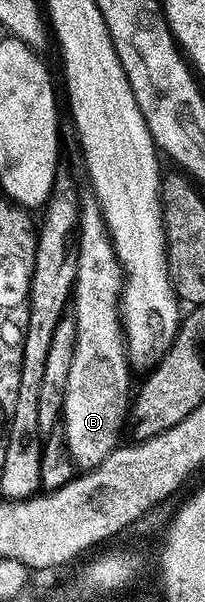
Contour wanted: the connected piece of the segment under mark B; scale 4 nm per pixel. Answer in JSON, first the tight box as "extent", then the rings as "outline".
{"extent":[61,166,131,471],"outline":[[[82,166],[79,167],[79,187],[82,244],[73,276],[73,284],[78,292],[78,346],[75,347],[74,362],[68,369],[61,421],[65,423],[65,441],[71,457],[80,470],[86,471],[100,465],[120,442],[126,407],[131,398],[131,378],[117,321],[119,267],[110,253],[99,203]]]}

